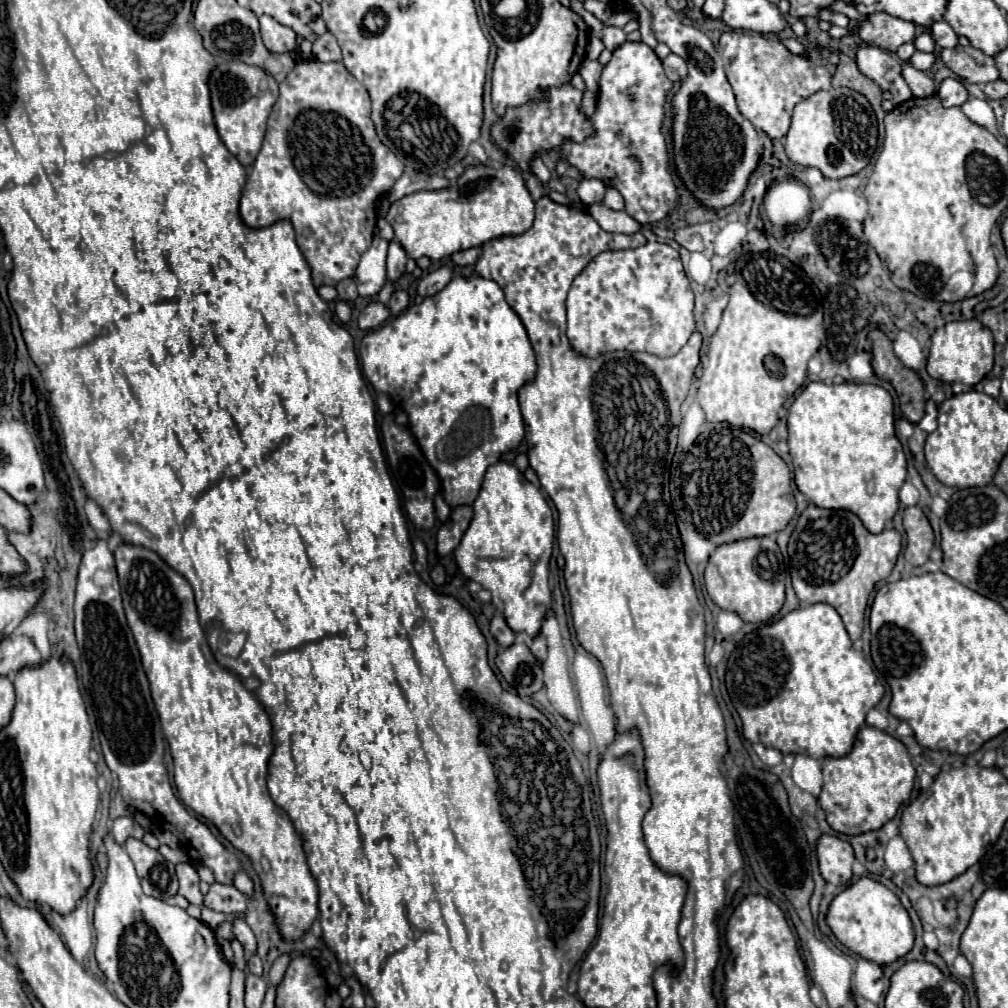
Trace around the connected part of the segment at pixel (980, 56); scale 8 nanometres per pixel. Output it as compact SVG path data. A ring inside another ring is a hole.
M954 47L942 49L942 61L964 81L968 83L990 83L1000 79L1000 71L996 71L996 63L992 57L976 51L974 47ZM982 69L982 73L978 73Z

